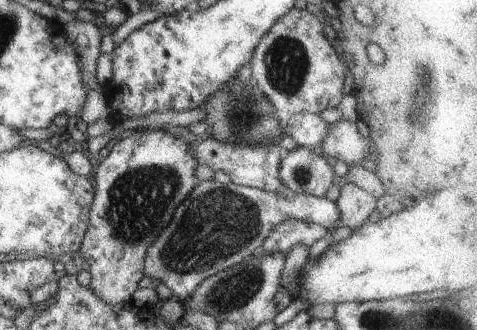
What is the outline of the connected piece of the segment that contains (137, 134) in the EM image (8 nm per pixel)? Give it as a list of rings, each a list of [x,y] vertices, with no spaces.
[[[137,128],[131,136],[116,142],[107,157],[94,167],[95,194],[90,206],[89,228],[84,234],[80,248],[84,259],[89,263],[91,282],[88,287],[95,296],[107,304],[130,304],[131,295],[137,283],[144,276],[146,250],[157,235],[169,224],[174,210],[200,183],[195,176],[196,156],[190,144],[183,137],[175,137],[163,129],[142,131]]]

